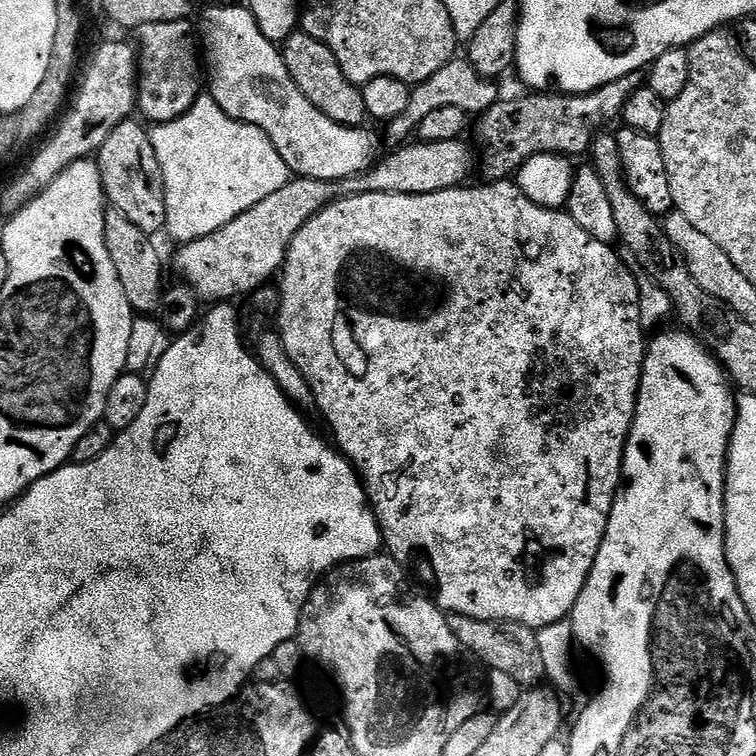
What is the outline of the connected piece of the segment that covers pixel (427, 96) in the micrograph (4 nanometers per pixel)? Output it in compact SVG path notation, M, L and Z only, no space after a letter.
M453 58L438 74L434 74L421 84L412 88L412 101L406 106L406 114L398 114L398 118L387 121L388 140L392 146L403 146L413 139L416 127L434 110L442 106L458 106L468 112L469 117L479 117L480 113L490 110L496 101L501 99L502 92L496 89L496 80L485 80L467 58Z

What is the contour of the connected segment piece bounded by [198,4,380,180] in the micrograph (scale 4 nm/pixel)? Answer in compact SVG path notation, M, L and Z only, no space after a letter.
M224 4L221 8L212 8L208 13L204 16L204 21L201 24L198 24L198 36L202 41L202 60L206 65L206 88L210 93L213 100L218 102L218 106L222 109L227 116L230 118L234 118L235 120L240 120L243 124L249 124L250 126L258 126L258 130L262 130L268 137L270 138L270 142L274 142L274 150L278 150L278 154L282 154L282 162L286 162L286 166L288 167L289 173L295 174L300 178L307 178L310 180L341 180L342 178L346 178L347 176L353 176L354 174L358 174L359 172L365 172L368 168L372 167L373 164L377 163L378 155L376 156L376 151L379 150L380 144L376 141L376 136L372 132L367 132L367 127L361 126L358 128L348 128L345 124L339 124L338 122L334 122L330 118L326 118L326 114L322 114L322 110L318 110L312 105L312 103L303 96L301 92L299 92L296 88L296 83L294 82L294 78L290 78L290 70L286 70L286 62L284 61L283 51L274 43L270 38L266 38L266 34L262 34L262 30L256 24L256 19L254 18L254 14L252 13L251 7L245 6L244 8L240 4Z

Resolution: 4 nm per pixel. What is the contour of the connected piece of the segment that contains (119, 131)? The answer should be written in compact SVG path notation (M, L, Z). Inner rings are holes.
M129 118L114 126L110 138L102 142L95 162L100 167L107 203L126 214L126 218L130 218L138 230L157 234L163 233L166 228L166 190L162 182L162 166L158 166L158 154L154 154L151 131L143 126L136 118Z

